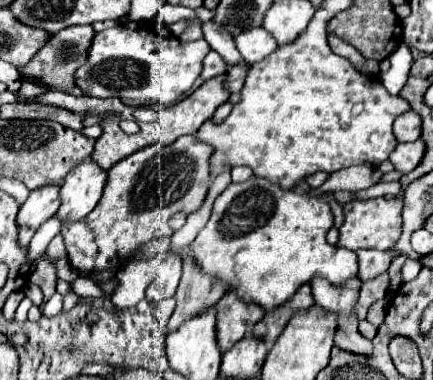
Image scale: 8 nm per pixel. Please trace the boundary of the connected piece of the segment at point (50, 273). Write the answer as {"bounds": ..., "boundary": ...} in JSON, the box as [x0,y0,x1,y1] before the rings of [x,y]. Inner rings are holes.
{"bounds":[29,258,56,314],"boundary":[[[40,258],[33,264],[29,281],[38,285],[44,294],[43,303],[40,305],[40,313],[42,314],[45,302],[56,292],[56,271],[45,258]]]}

